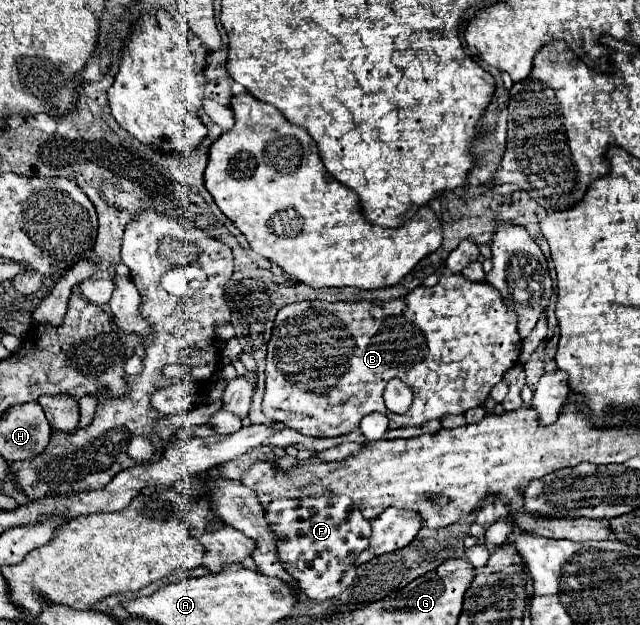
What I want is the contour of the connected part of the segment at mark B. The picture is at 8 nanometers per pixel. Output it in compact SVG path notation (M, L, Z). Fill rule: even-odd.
M449 270L441 274L435 286L419 286L407 296L389 302L295 302L279 310L267 344L263 414L305 436L349 434L371 412L385 414L389 428L419 428L433 418L459 416L481 406L491 388L517 364L519 354L517 318L503 304L499 292L487 282L469 282ZM391 378L399 378L413 390L413 404L405 414L391 412L383 402L383 390Z

